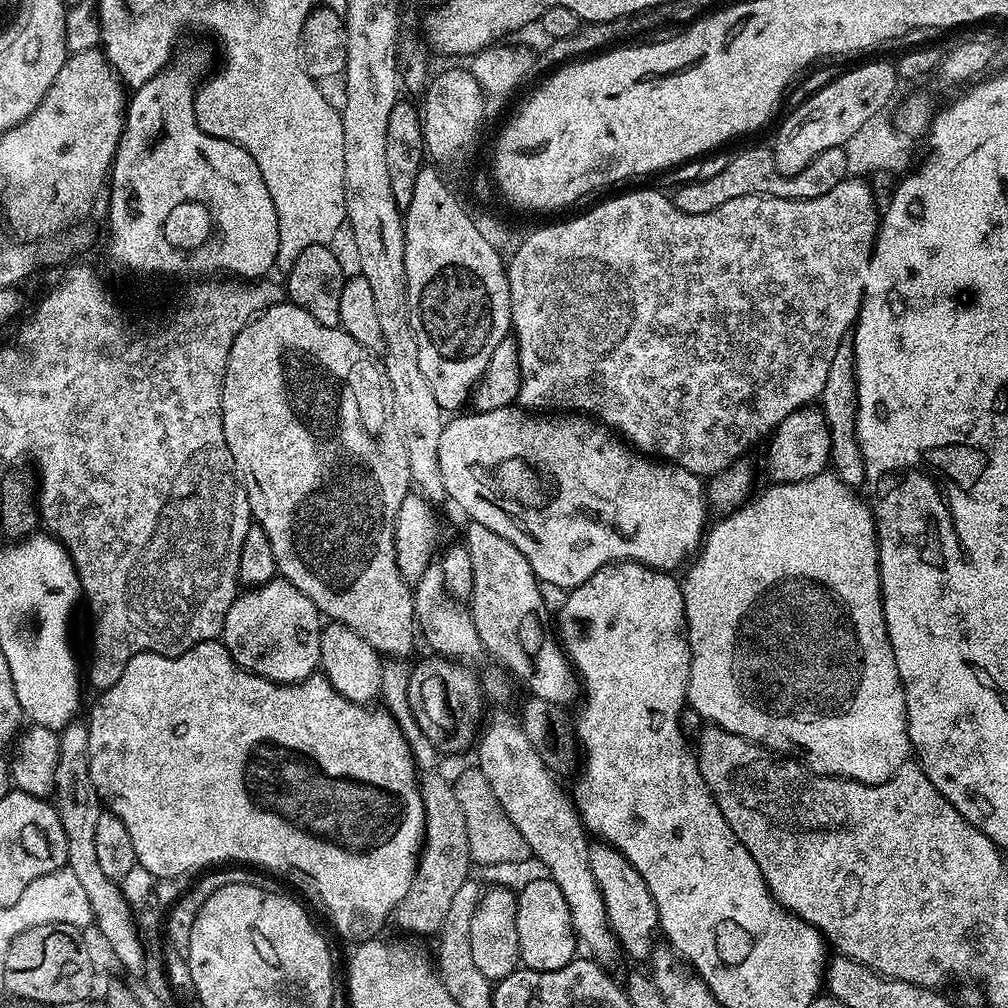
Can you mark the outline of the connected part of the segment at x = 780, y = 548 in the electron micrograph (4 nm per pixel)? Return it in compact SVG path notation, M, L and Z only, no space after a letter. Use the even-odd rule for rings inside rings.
M825 470L802 482L772 484L760 497L757 495L751 502L745 503L744 507L721 515L720 521L713 528L711 525L707 529L694 559L687 565L688 577L683 577L682 580L684 613L690 642L690 678L686 704L709 725L724 728L750 744L767 748L769 752L787 754L817 776L834 776L857 780L863 784L881 784L889 780L903 764L909 763L913 750L908 737L906 698L904 689L900 687L898 662L894 662L894 650L890 646L886 630L884 603L880 593L876 523L871 507L856 495L853 489L846 486L846 482L838 479L835 472Z

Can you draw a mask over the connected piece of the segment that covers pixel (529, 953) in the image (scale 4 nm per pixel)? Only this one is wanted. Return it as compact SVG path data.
M551 878L532 880L516 897L516 921L518 922L518 946L523 967L539 972L562 970L577 959L578 941L570 918L570 906L562 898L562 890Z

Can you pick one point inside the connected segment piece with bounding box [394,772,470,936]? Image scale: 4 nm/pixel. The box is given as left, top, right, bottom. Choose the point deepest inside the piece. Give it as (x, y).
(443, 865)

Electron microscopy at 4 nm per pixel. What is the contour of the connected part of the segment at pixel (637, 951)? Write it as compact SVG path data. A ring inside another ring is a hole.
M603 842L593 843L589 847L588 857L590 870L594 870L594 882L598 882L598 890L602 890L602 902L606 902L606 918L621 949L625 953L628 951L636 960L647 961L654 947L652 935L660 928L660 915L642 874L630 866L619 850Z

